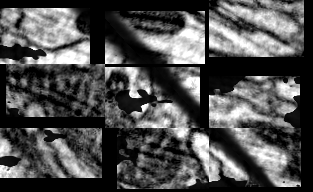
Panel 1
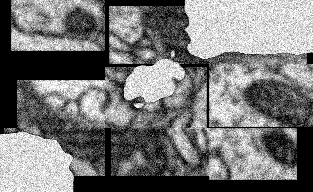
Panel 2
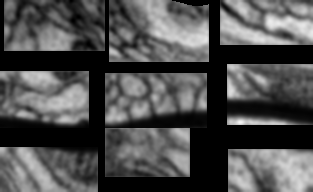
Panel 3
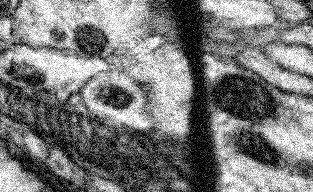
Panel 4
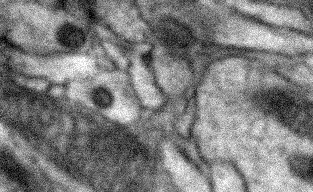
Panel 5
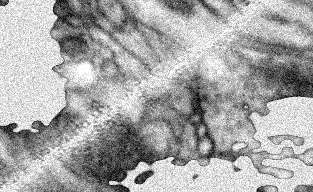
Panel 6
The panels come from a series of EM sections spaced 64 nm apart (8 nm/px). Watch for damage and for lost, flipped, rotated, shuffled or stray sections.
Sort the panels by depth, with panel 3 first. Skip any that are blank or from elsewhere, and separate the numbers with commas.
3, 6, 1, 5, 2, 4

